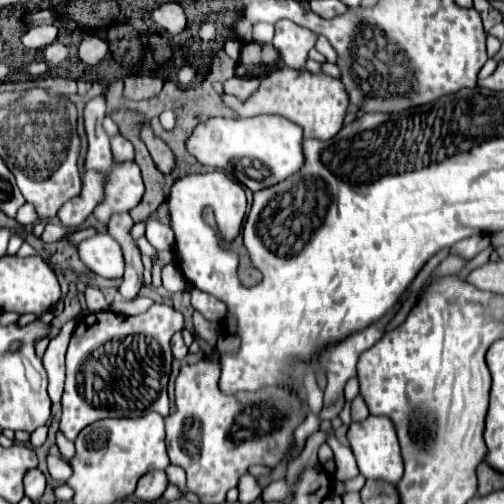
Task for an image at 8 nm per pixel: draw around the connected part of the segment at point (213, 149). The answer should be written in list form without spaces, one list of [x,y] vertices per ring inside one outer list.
[[[255,116],[255,118],[211,118],[199,124],[187,140],[187,150],[201,162],[231,174],[245,184],[251,192],[269,188],[287,180],[305,164],[303,132],[297,124],[281,116]]]

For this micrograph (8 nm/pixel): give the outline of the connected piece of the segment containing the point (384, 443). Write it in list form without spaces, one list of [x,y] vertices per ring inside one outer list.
[[[357,396],[351,404],[353,424],[349,426],[349,432],[347,432],[351,450],[357,458],[357,466],[367,480],[385,480],[385,482],[397,484],[403,476],[403,460],[401,460],[401,450],[399,450],[395,426],[387,416],[369,416],[369,418],[367,416],[369,416],[369,410],[367,410],[365,402],[361,400],[361,396]]]

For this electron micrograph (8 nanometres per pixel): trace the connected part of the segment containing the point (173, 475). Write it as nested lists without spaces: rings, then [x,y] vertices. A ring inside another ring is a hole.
[[[167,466],[167,478],[169,478],[169,484],[171,486],[177,486],[181,490],[181,494],[185,496],[189,490],[187,490],[187,480],[185,480],[185,472],[179,468],[179,466]]]

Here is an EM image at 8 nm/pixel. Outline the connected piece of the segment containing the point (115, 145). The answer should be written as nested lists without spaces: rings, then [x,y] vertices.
[[[113,136],[111,138],[111,148],[113,148],[113,158],[115,162],[123,164],[123,162],[129,162],[135,158],[135,152],[133,152],[133,146],[129,140],[125,140],[123,136]]]

